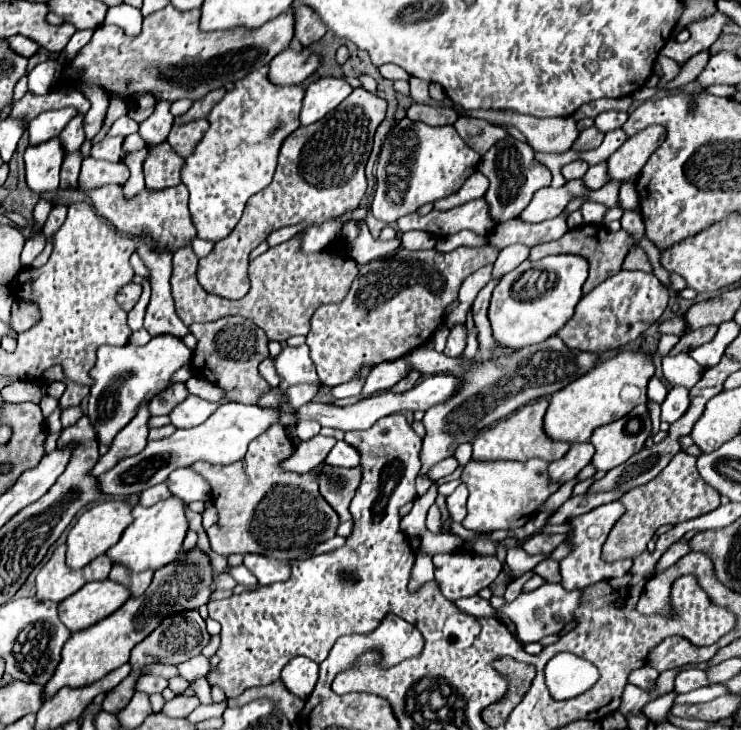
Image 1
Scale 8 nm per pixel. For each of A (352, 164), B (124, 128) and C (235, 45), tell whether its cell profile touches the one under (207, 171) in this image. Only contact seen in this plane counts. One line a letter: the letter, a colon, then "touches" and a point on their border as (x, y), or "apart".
A: touches (263, 187)
B: apart
C: touches (250, 72)

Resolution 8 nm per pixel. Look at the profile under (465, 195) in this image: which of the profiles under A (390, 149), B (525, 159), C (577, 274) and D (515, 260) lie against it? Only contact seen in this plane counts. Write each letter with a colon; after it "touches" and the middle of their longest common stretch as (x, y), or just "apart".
A: touches (457, 189)
B: touches (487, 180)
C: apart
D: apart

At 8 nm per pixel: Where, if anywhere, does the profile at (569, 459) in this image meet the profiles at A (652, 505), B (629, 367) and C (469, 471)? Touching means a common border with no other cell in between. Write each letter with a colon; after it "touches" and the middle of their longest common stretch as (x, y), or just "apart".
A: apart
B: touches (579, 442)
C: touches (549, 479)

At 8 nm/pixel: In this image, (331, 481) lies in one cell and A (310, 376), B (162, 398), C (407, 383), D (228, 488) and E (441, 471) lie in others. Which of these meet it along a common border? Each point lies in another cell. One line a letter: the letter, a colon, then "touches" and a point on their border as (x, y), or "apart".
A: apart
B: apart
C: apart
D: touches (325, 498)
E: apart

